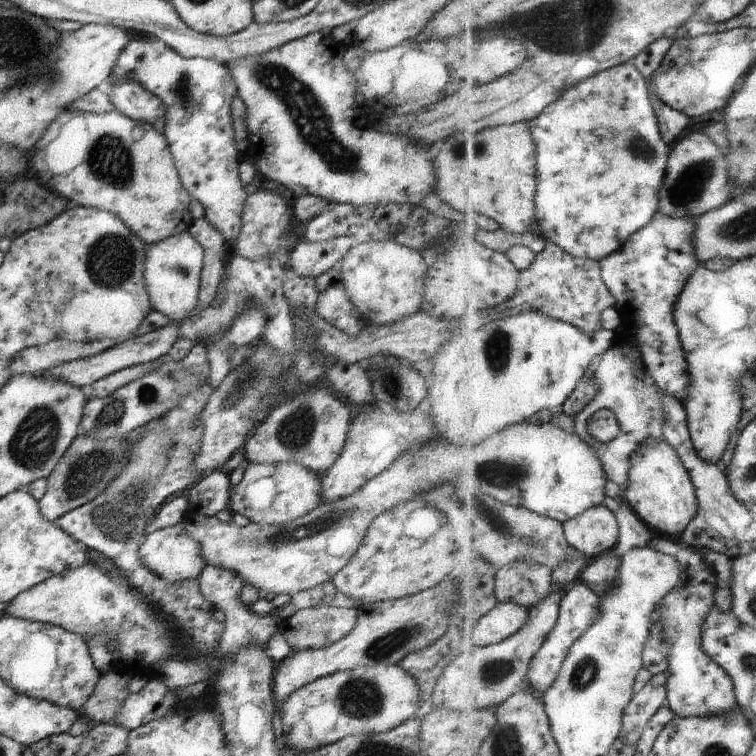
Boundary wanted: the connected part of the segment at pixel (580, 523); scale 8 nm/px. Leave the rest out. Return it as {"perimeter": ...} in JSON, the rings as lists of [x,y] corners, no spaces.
{"perimeter":[[[596,506],[565,523],[566,538],[589,559],[609,554],[621,540],[620,524],[614,511]]]}

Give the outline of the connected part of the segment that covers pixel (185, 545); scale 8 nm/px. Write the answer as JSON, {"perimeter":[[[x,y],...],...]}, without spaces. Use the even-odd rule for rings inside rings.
{"perimeter":[[[181,525],[162,528],[148,534],[144,544],[138,548],[138,556],[142,556],[142,564],[156,572],[167,582],[181,582],[199,579],[202,570],[207,565],[202,558],[200,544],[182,528]]]}

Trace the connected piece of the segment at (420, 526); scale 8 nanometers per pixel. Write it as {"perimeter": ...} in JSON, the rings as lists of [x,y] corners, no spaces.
{"perimeter":[[[418,498],[398,504],[392,510],[382,512],[378,518],[374,518],[356,554],[331,582],[342,594],[352,598],[357,608],[362,604],[408,597],[420,593],[420,590],[428,590],[437,586],[453,575],[453,571],[462,558],[459,535],[450,525],[448,518],[436,506],[426,504],[424,500]]]}

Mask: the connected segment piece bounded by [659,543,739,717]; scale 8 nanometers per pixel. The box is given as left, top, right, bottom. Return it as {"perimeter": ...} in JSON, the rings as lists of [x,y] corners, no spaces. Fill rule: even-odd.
{"perimeter":[[[681,543],[675,557],[680,564],[682,578],[659,607],[662,630],[670,652],[670,660],[664,671],[668,676],[667,702],[679,717],[725,716],[739,707],[734,680],[708,652],[702,650],[704,622],[717,605],[719,587],[718,576],[706,562],[705,555],[705,552],[698,552]]]}

